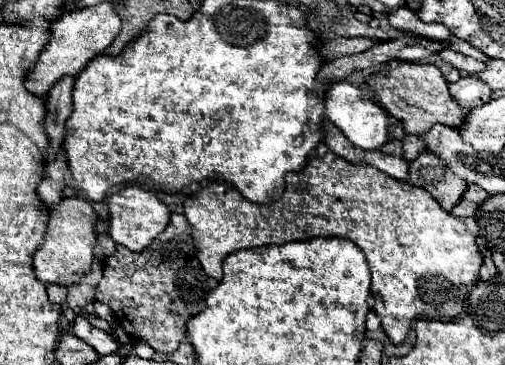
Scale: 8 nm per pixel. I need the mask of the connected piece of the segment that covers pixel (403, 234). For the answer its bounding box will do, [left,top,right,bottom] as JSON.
[183,151,483,345]

